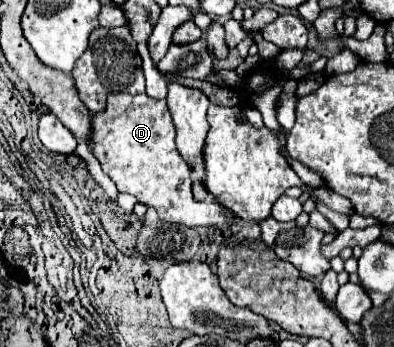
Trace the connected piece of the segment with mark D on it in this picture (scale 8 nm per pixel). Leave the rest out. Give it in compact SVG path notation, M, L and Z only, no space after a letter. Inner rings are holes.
M110 93L106 109L90 115L90 127L90 151L120 193L130 193L138 203L154 207L160 219L168 223L180 223L186 227L210 225L216 229L224 229L232 223L218 201L194 201L190 167L182 161L176 149L176 127L166 101L156 101L146 93Z

